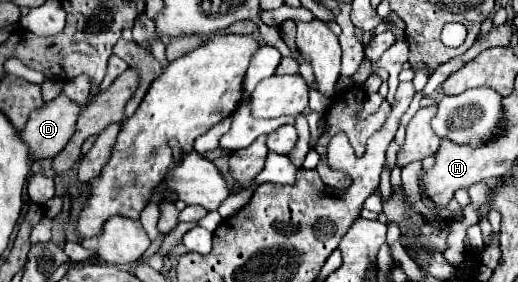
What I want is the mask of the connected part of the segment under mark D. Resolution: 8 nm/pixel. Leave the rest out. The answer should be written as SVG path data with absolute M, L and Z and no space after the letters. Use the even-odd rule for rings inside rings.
M63 93L41 109L35 109L25 129L19 133L21 141L29 147L29 157L51 159L55 157L73 137L79 105Z

